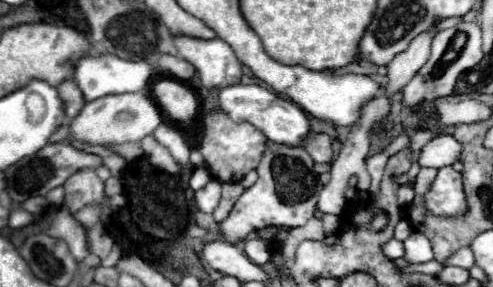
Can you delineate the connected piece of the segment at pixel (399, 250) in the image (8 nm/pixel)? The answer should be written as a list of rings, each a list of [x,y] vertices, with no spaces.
[[[388,240],[384,246],[382,246],[382,254],[386,256],[386,258],[390,258],[390,260],[398,260],[398,258],[402,258],[402,254],[404,254],[404,246],[402,246],[402,242],[398,242],[398,240]]]

